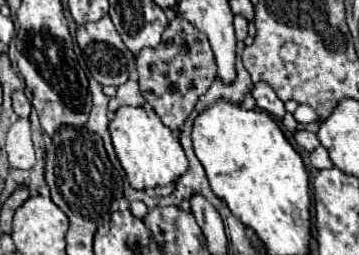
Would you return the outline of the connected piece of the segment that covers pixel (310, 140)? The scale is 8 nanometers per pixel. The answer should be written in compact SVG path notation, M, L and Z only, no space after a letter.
M300 130L300 132L296 132L296 144L300 146L300 148L304 148L306 152L312 152L314 148L318 148L320 146L320 142L318 142L318 138L316 138L316 134L314 132L306 132L306 130Z

